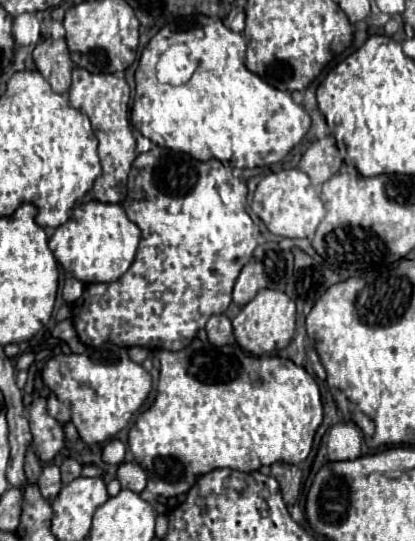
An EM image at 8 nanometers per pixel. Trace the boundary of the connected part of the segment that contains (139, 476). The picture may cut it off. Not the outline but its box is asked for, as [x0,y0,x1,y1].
[117,462,147,494]

